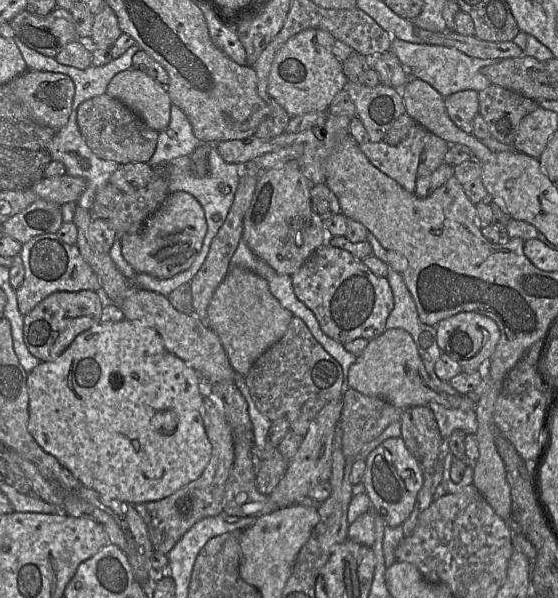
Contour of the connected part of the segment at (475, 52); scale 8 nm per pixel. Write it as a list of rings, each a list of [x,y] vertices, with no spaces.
[[[417,26],[414,28],[414,33],[421,43],[453,47],[470,57],[479,59],[506,59],[524,54],[513,41],[484,41],[476,36],[464,36],[455,31],[432,32]]]

